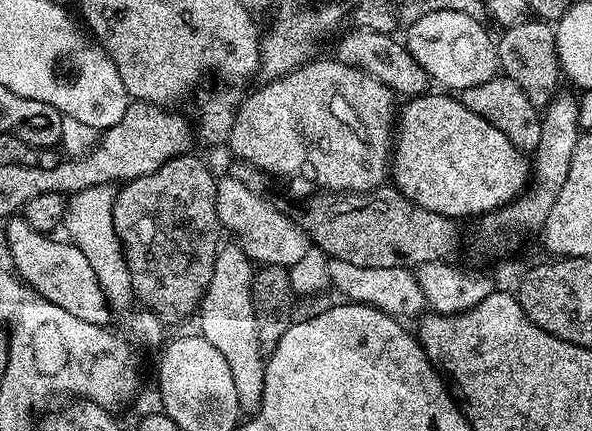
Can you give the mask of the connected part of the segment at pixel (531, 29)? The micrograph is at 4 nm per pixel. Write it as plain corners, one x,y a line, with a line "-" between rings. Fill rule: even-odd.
524,18
517,24
510,25
503,37
498,37
497,51
502,75
509,77
521,90
525,90
525,98
533,102
537,109
544,109
557,95
561,69
559,55
555,49
556,29
548,21
538,18

